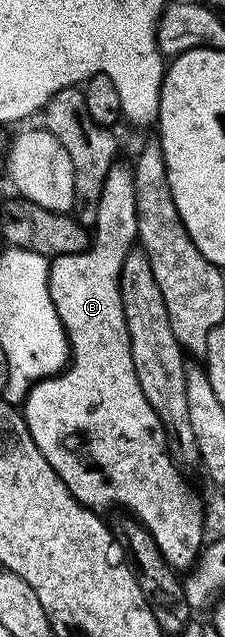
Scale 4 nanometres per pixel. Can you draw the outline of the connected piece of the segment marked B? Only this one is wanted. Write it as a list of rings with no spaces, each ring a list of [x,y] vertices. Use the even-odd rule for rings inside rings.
[[[122,161],[115,162],[114,168],[104,179],[104,193],[100,193],[100,209],[96,213],[96,221],[92,228],[92,242],[86,250],[71,255],[58,255],[50,260],[50,272],[48,273],[48,293],[52,297],[52,305],[56,305],[56,313],[66,330],[66,339],[70,343],[70,357],[68,366],[59,371],[56,375],[50,375],[47,379],[41,379],[35,383],[26,393],[24,406],[21,408],[23,419],[26,421],[28,433],[32,433],[32,441],[40,453],[52,465],[52,469],[64,481],[64,485],[85,505],[99,513],[105,512],[105,507],[127,507],[129,514],[137,519],[143,527],[148,529],[148,533],[156,541],[164,561],[173,567],[175,572],[182,573],[195,566],[196,560],[204,546],[202,540],[202,503],[198,500],[198,495],[190,491],[186,484],[183,472],[177,463],[170,458],[170,453],[166,449],[166,431],[162,428],[162,422],[156,417],[152,405],[148,405],[148,397],[144,397],[144,389],[140,389],[140,381],[136,377],[136,365],[132,365],[132,345],[128,337],[128,325],[124,317],[124,305],[120,301],[120,269],[124,265],[124,257],[132,250],[135,250],[138,243],[138,222],[136,221],[136,185],[134,184],[134,168],[122,164]]]

